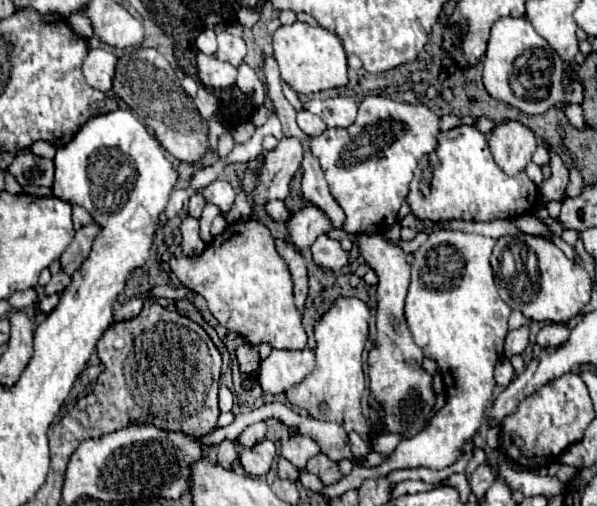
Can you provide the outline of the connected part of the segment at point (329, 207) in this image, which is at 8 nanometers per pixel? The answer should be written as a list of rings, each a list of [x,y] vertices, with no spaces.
[[[308,152],[304,154],[302,170],[304,170],[304,176],[302,176],[302,196],[312,206],[320,208],[330,218],[334,228],[342,228],[342,224],[344,224],[344,210],[338,206],[338,202],[330,194],[318,160],[312,154],[308,154]]]

